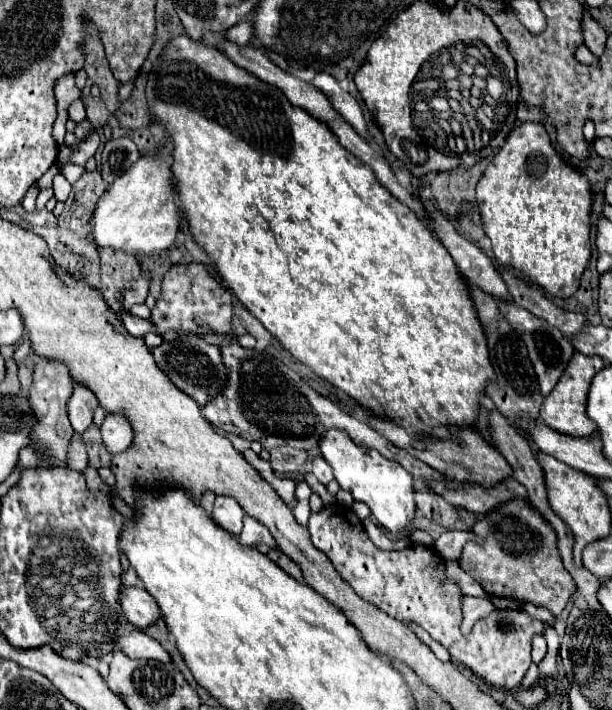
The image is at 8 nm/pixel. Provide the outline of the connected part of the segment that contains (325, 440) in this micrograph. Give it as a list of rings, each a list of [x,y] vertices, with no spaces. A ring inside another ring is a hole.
[[[327,430],[325,434],[321,434],[319,450],[323,458],[331,464],[339,486],[351,492],[355,500],[365,502],[371,514],[375,516],[377,524],[385,532],[397,536],[397,534],[409,534],[413,530],[413,520],[417,512],[415,498],[413,498],[415,490],[413,490],[413,478],[411,474],[407,474],[405,468],[401,468],[393,460],[387,460],[377,450],[371,452],[355,446],[351,438],[347,438],[347,432],[341,430]]]

